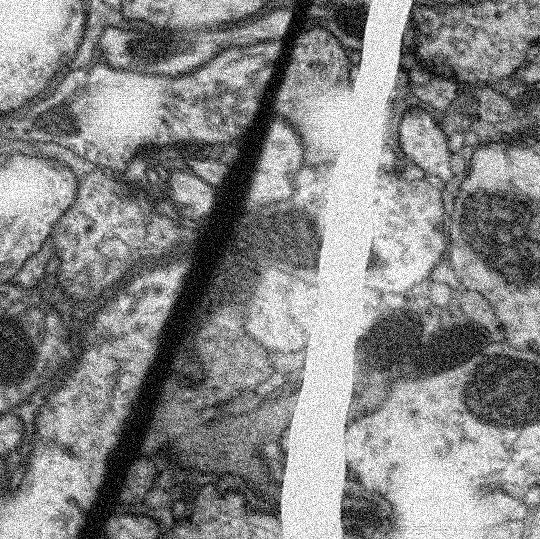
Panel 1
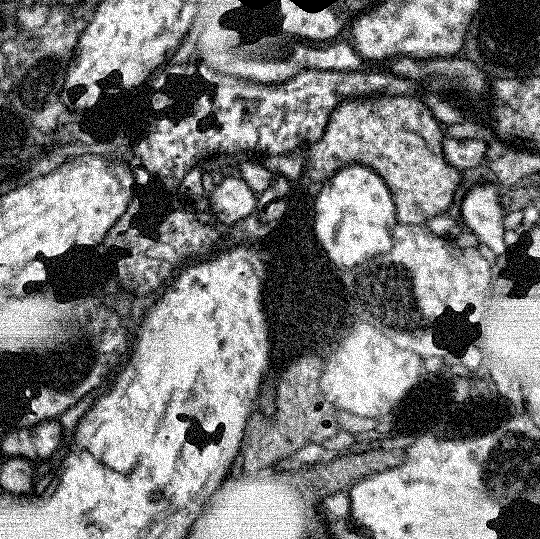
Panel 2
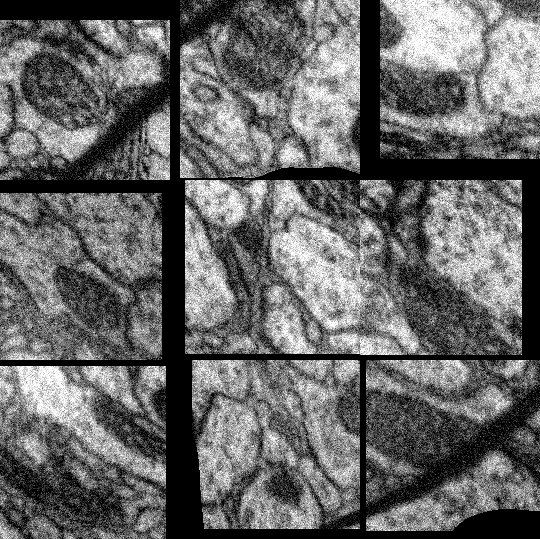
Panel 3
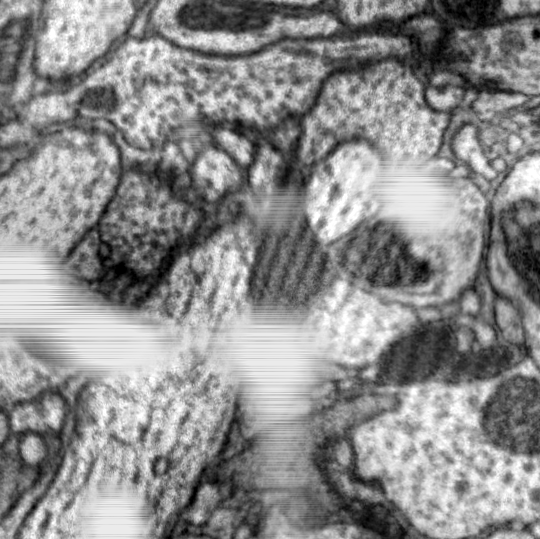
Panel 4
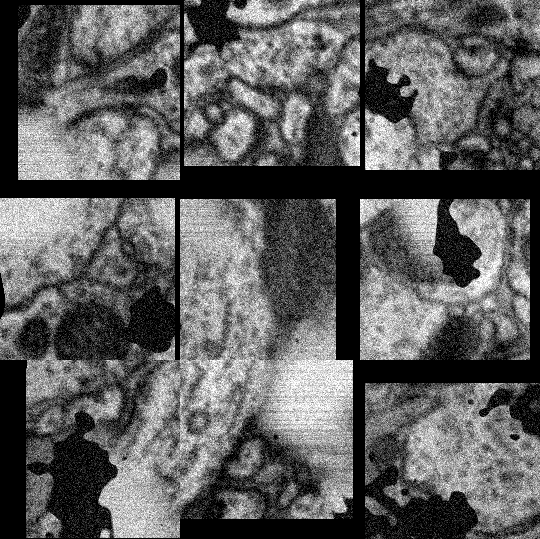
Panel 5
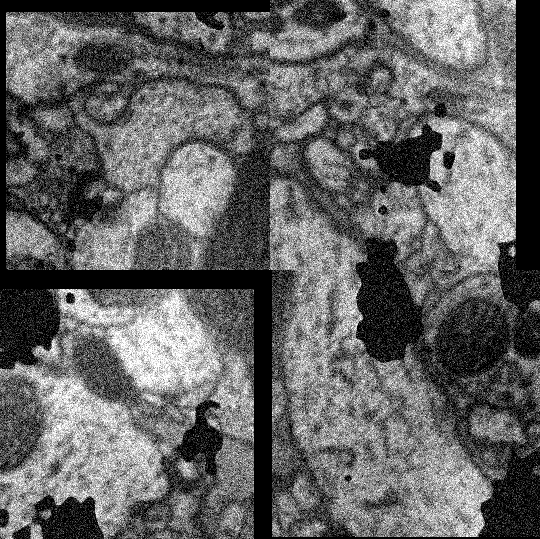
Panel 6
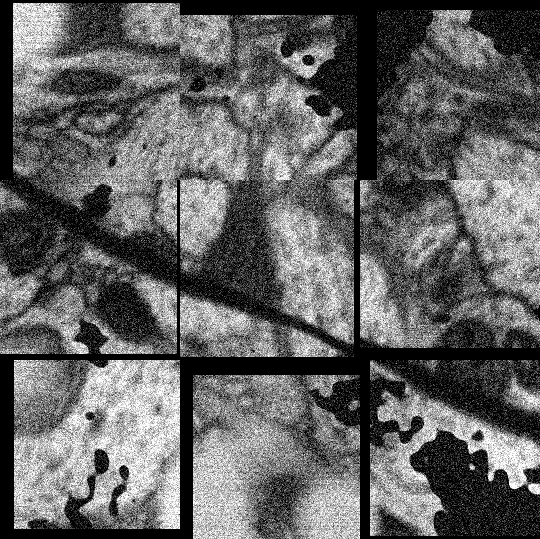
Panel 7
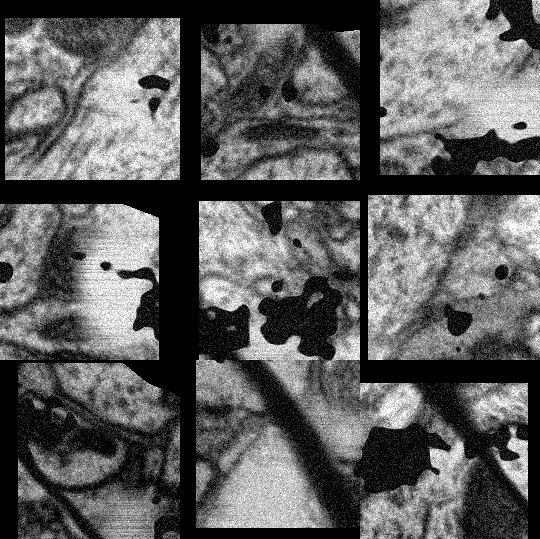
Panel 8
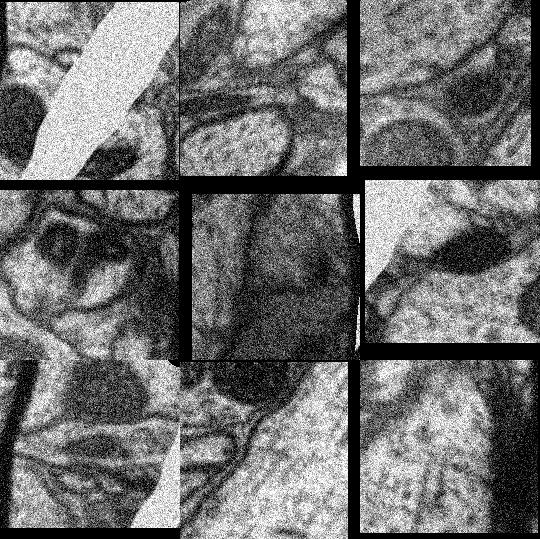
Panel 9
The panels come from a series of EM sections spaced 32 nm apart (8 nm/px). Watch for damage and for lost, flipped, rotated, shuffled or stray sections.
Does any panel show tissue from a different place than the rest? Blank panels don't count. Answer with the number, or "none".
3

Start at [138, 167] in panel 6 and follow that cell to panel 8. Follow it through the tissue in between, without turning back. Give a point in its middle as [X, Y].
[204, 208]

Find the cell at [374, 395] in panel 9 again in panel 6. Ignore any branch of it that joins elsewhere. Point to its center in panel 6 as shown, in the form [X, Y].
[328, 165]

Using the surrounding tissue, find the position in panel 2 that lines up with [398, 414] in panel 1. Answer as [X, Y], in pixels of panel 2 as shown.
[417, 479]

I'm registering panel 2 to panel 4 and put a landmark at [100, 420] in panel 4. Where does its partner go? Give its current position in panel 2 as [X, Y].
[94, 448]

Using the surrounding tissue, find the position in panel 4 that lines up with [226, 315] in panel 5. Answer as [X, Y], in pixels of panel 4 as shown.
[215, 324]

